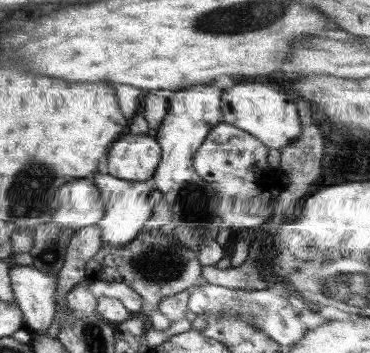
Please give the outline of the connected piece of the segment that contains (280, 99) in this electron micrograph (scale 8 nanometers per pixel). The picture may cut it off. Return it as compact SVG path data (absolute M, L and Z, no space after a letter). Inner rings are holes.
M239 80L237 86L222 91L221 110L225 123L252 134L268 149L280 150L291 144L301 134L301 119L299 119L299 111L294 97L283 94L267 84Z

